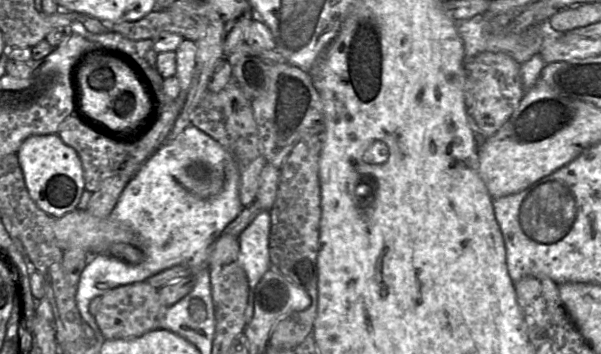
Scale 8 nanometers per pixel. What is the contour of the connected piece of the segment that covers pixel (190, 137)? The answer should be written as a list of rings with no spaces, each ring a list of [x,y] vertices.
[[[192,124],[188,125],[184,128],[180,133],[175,135],[174,137],[170,137],[169,139],[156,151],[152,154],[148,160],[140,167],[140,169],[134,174],[134,176],[129,180],[129,182],[124,187],[121,195],[118,198],[118,201],[113,208],[112,212],[110,213],[110,218],[127,228],[127,232],[133,234],[133,238],[130,242],[123,242],[123,243],[130,243],[137,248],[139,248],[143,252],[143,259],[137,263],[130,263],[121,258],[112,256],[108,253],[98,253],[91,256],[89,261],[87,262],[86,266],[84,267],[79,283],[77,286],[76,294],[75,294],[75,301],[78,307],[78,311],[82,318],[82,321],[90,326],[97,335],[101,335],[101,332],[95,322],[94,316],[89,313],[89,304],[91,300],[95,297],[101,297],[107,291],[116,288],[118,286],[132,284],[135,282],[146,281],[147,278],[150,276],[173,266],[185,264],[190,261],[195,255],[198,253],[210,253],[212,246],[214,245],[215,241],[225,232],[226,228],[238,217],[243,209],[243,205],[240,200],[239,196],[239,187],[240,187],[240,172],[239,166],[235,159],[235,157],[220,143],[218,143],[215,139],[211,136],[193,126]]]

